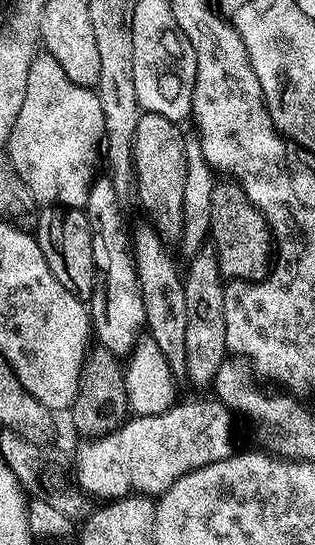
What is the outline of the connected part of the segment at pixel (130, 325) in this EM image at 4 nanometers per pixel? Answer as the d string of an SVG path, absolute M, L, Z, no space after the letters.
M101 174L93 182L83 211L91 226L91 246L97 267L97 285L93 288L91 301L91 332L100 347L111 350L111 354L115 354L118 358L125 358L132 353L133 348L142 339L146 326L143 294L139 290L137 267L133 261L131 228L130 225L125 225L125 212L121 209L121 204L123 204L123 197L115 190L113 181L109 179L108 175Z

